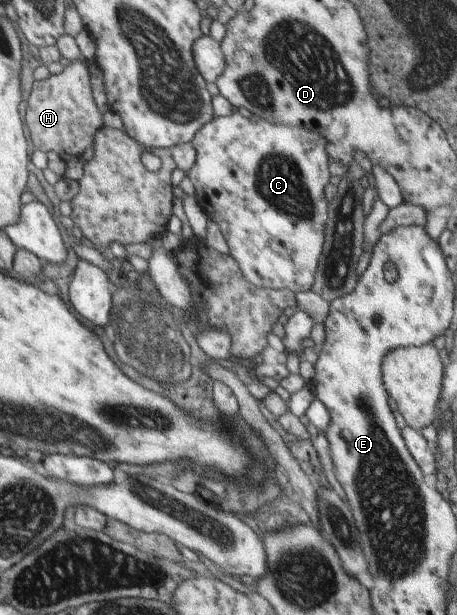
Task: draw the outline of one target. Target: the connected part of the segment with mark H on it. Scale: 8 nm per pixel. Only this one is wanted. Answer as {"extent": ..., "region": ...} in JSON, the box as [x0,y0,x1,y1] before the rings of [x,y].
{"extent":[26,56,102,156],"region":[[[82,56],[69,61],[58,74],[32,81],[30,96],[26,101],[26,128],[33,147],[60,156],[80,155],[93,142],[95,132],[102,126],[102,115],[92,99],[88,69]]]}

